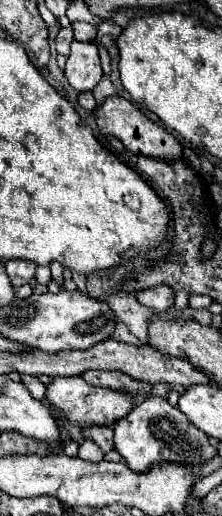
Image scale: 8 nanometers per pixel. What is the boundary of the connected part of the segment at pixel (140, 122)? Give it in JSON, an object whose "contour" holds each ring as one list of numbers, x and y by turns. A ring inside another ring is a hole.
{"contour":[[111,96,103,102,103,106,95,112,97,118,97,126,103,134,111,134,115,138,119,138,123,142,123,146,133,152,133,154,141,154,141,156,149,156,149,158,159,158,165,162,173,162,173,160,181,160,181,146,179,142,165,132,161,126,157,126,155,122,151,122,135,104,131,104,127,98,121,96]]}

